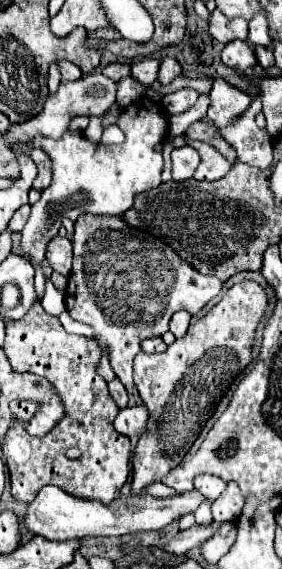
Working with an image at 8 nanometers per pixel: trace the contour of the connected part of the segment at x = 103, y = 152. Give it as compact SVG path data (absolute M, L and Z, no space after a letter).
M143 97L119 113L117 125L127 135L123 145L95 145L79 131L67 131L61 139L37 137L33 141L33 147L41 147L51 157L53 181L31 207L31 217L21 231L21 255L33 263L41 263L45 259L47 243L57 235L65 217L75 221L83 213L123 215L131 209L139 193L161 185L163 157L153 149L167 135L167 117L161 105Z

